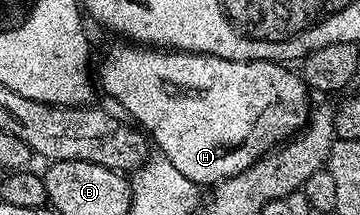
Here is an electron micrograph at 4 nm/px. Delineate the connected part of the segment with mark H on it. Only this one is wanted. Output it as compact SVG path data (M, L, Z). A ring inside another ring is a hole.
M118 41L115 47L107 49L102 68L99 71L97 68L96 75L102 78L103 89L131 115L129 118L149 136L153 146L172 161L188 181L217 185L239 175L306 126L312 110L312 102L306 96L306 82L297 70L289 71L286 67L289 66L268 59L228 61L215 55L151 49Z

